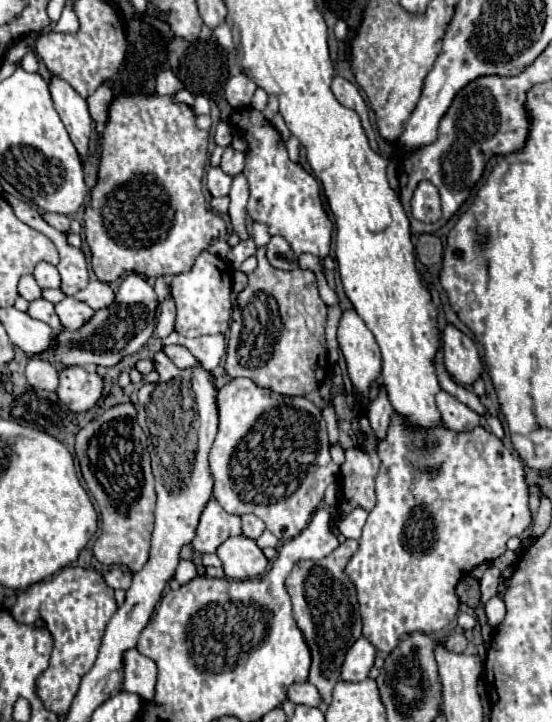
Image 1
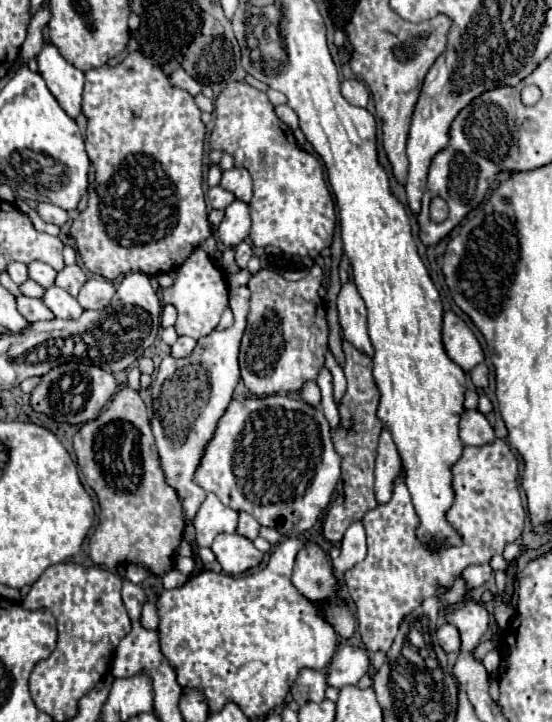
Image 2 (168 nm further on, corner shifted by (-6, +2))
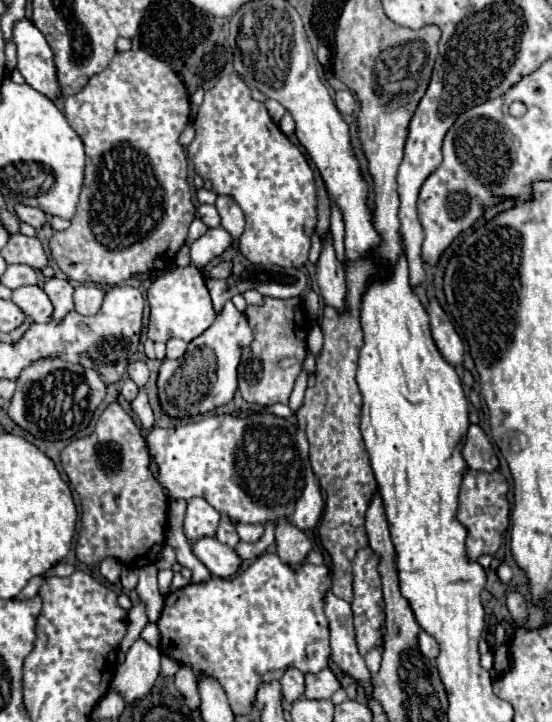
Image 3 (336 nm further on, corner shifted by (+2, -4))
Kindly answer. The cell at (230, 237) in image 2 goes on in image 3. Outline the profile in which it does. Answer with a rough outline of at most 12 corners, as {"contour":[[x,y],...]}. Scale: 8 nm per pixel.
{"contour":[[212,228],[190,246],[190,262],[202,270],[228,250],[232,238]]}

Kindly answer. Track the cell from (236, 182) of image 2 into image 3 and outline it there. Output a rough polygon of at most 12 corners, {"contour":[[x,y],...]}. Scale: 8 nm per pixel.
{"contour":[[218,196],[220,226],[236,248],[244,232],[244,214],[230,196]]}

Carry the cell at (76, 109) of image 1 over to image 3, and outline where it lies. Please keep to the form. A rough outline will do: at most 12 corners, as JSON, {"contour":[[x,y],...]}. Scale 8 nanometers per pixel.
{"contour":[[28,18],[12,28],[16,68],[48,98],[60,96],[52,50]]}

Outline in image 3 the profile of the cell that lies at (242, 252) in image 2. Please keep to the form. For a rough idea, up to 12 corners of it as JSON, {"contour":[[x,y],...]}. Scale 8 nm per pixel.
{"contour":[[220,262],[204,280],[228,278],[232,274],[232,262]]}

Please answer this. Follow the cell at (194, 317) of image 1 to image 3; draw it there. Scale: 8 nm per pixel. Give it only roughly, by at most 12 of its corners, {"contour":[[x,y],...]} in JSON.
{"contour":[[202,272],[148,288],[148,338],[190,342],[216,318]]}

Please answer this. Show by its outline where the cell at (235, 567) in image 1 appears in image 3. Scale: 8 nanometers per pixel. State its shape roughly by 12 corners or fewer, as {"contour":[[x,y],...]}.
{"contour":[[212,536],[192,552],[218,578],[230,578],[240,556]]}

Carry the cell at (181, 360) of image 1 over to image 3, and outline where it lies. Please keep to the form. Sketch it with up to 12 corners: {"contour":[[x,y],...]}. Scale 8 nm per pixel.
{"contour":[[170,338],[166,358],[182,358],[188,344]]}

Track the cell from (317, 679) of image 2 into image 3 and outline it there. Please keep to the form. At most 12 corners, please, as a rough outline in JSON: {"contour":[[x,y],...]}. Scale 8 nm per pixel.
{"contour":[[288,668],[280,680],[286,702],[304,694],[304,674]]}

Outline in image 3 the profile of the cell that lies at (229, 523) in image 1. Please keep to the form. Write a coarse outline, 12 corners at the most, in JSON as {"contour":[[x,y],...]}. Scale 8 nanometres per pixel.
{"contour":[[204,498],[188,500],[188,542],[214,536],[220,514]]}

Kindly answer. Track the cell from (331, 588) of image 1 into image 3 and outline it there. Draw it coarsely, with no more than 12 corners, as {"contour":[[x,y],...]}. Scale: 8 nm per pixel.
{"contour":[[288,518],[276,522],[280,560],[298,568],[312,542]]}

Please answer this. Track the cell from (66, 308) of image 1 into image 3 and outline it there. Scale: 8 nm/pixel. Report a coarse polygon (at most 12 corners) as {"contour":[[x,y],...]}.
{"contour":[[20,286],[10,298],[34,322],[48,322],[52,304],[42,288]]}

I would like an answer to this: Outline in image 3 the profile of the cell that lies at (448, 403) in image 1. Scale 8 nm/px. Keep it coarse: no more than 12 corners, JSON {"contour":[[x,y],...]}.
{"contour":[[470,426],[462,454],[472,470],[498,470],[480,426]]}

